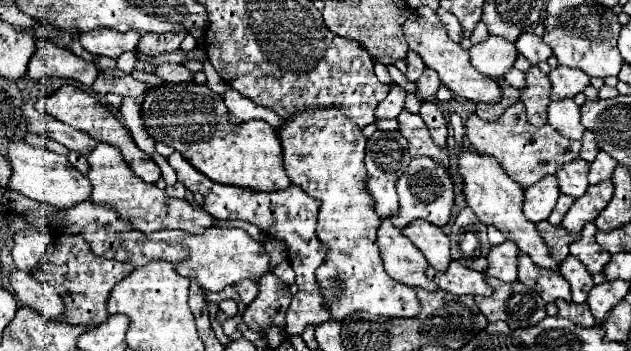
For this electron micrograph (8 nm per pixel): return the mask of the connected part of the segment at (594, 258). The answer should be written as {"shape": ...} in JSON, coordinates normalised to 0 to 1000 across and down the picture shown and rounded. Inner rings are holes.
{"shape":[[[933,632],[921,655],[921,684],[905,695],[905,729],[921,741],[927,752],[930,775],[937,775],[937,781],[949,781],[959,764],[959,752],[965,752],[965,741],[968,741],[968,724],[959,718],[943,689],[943,667],[946,667],[946,650],[940,632]]]}

